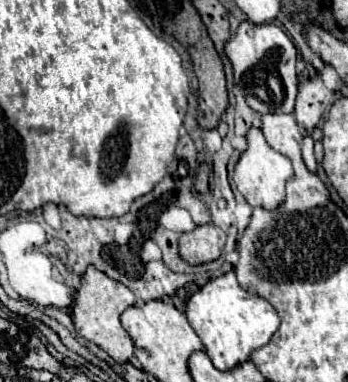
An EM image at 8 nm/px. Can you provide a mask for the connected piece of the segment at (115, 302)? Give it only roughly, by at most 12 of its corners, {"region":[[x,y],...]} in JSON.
{"region":[[89,265],[71,311],[77,335],[117,363],[135,353],[119,321],[133,291]]}

